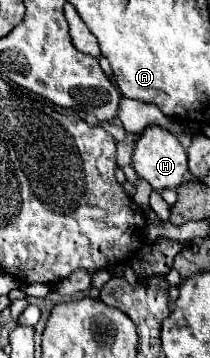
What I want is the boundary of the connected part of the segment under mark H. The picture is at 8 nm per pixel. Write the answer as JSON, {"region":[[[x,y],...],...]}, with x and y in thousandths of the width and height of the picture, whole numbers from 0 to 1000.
{"region":[[[705,352],[667,374],[667,385],[638,402],[638,436],[629,436],[629,464],[657,492],[676,492],[733,531],[781,531],[781,525],[848,525],[886,503],[895,480],[895,436],[876,402],[790,358],[771,352]]]}

